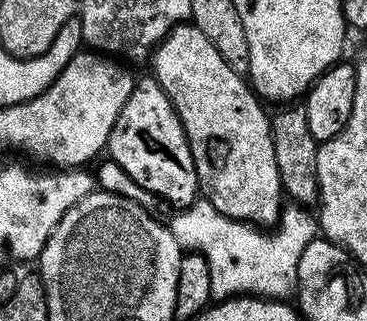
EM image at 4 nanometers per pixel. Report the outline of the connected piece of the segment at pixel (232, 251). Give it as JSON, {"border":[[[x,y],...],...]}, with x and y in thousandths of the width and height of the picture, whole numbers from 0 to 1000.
{"border":[[[559,620],[523,629],[507,651],[485,651],[458,698],[496,779],[556,794],[567,813],[578,928],[594,938],[621,938],[632,925],[798,928],[812,894],[817,794],[828,794],[828,769],[872,726],[858,667],[842,648],[798,632],[771,648],[744,720],[665,688],[635,688]]]}

